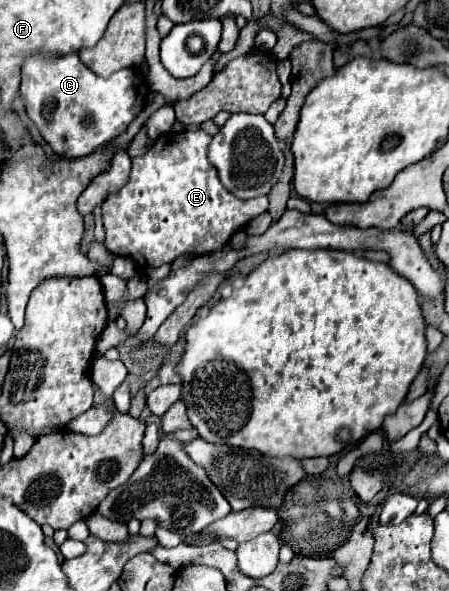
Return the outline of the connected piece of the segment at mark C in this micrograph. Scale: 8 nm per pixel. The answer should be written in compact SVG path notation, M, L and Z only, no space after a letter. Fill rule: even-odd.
M36 52L22 64L20 96L28 116L52 150L64 158L82 158L126 132L142 110L138 86L140 74L136 76L134 70L118 70L110 78L102 78L90 72L76 52L64 56Z

